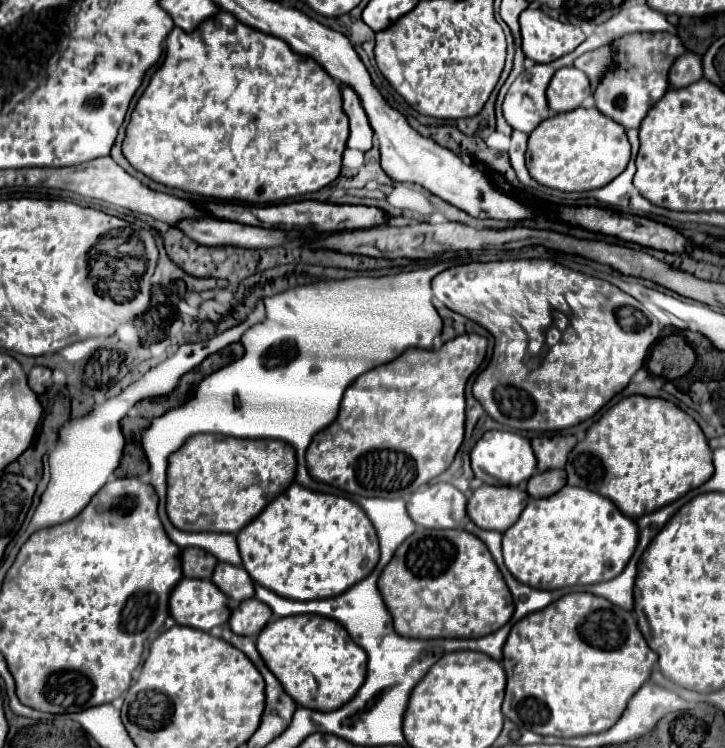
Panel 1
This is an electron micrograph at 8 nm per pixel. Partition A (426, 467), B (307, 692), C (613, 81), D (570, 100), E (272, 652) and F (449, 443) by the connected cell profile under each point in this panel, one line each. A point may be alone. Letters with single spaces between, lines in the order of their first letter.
A F
B E
C
D

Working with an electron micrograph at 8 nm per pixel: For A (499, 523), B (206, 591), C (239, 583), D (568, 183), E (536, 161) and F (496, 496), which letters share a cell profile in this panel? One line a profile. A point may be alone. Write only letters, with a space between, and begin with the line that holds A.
A F
B
C
D E

